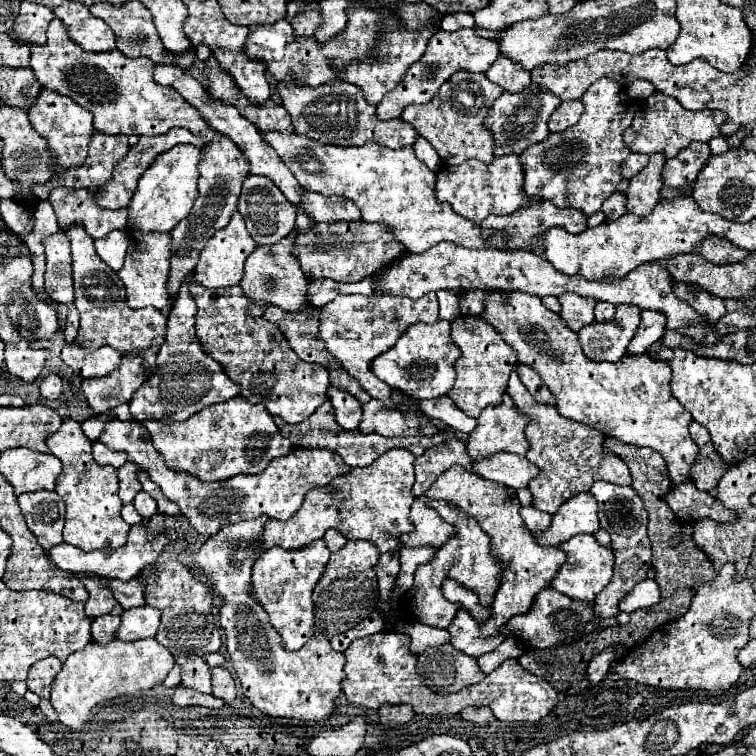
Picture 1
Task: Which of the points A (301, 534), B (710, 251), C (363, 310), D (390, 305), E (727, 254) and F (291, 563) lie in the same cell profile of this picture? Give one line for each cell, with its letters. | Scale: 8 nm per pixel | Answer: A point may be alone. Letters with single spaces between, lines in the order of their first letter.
A
B E
C D
F

